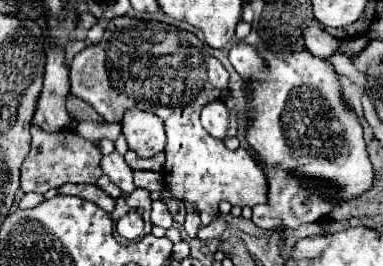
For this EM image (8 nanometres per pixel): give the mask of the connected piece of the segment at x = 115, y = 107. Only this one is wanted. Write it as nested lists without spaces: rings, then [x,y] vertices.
[[[119,16],[119,18],[113,18],[111,20],[111,24],[107,26],[107,30],[105,30],[105,36],[103,36],[103,40],[99,42],[99,44],[93,44],[93,46],[87,46],[85,50],[81,50],[75,58],[73,58],[73,64],[71,64],[71,70],[69,70],[69,78],[73,80],[73,84],[71,84],[71,94],[73,96],[77,96],[77,98],[81,98],[83,102],[89,102],[103,118],[105,118],[105,122],[121,122],[121,118],[123,118],[123,112],[125,110],[129,110],[129,108],[139,108],[139,110],[147,110],[147,112],[153,112],[153,114],[157,114],[161,120],[163,120],[163,124],[165,124],[165,132],[167,132],[167,146],[165,146],[165,156],[167,156],[167,160],[165,160],[165,168],[163,168],[163,180],[165,180],[165,188],[171,192],[171,196],[175,198],[175,200],[179,200],[179,202],[183,202],[183,204],[193,204],[195,206],[195,210],[199,212],[199,218],[201,218],[201,224],[209,224],[209,222],[213,222],[213,218],[219,218],[219,202],[223,202],[223,200],[227,200],[231,206],[239,206],[239,208],[245,208],[245,206],[257,206],[257,204],[265,204],[267,202],[267,198],[269,198],[269,182],[267,182],[267,174],[265,174],[265,170],[255,162],[255,158],[247,152],[247,150],[235,150],[235,152],[231,152],[231,150],[227,150],[225,146],[223,146],[223,142],[219,142],[219,140],[215,140],[215,138],[211,138],[207,132],[205,132],[205,128],[201,126],[201,122],[199,122],[199,114],[201,114],[201,110],[203,110],[203,106],[207,104],[207,102],[213,102],[213,100],[219,100],[219,98],[223,98],[225,96],[225,92],[229,90],[229,72],[223,68],[223,64],[213,56],[213,54],[209,54],[209,50],[207,50],[207,46],[193,34],[193,32],[187,32],[187,30],[179,30],[179,28],[175,28],[175,26],[169,26],[169,24],[163,24],[163,22],[147,22],[147,20],[137,20],[137,18],[131,18],[131,16]]]

